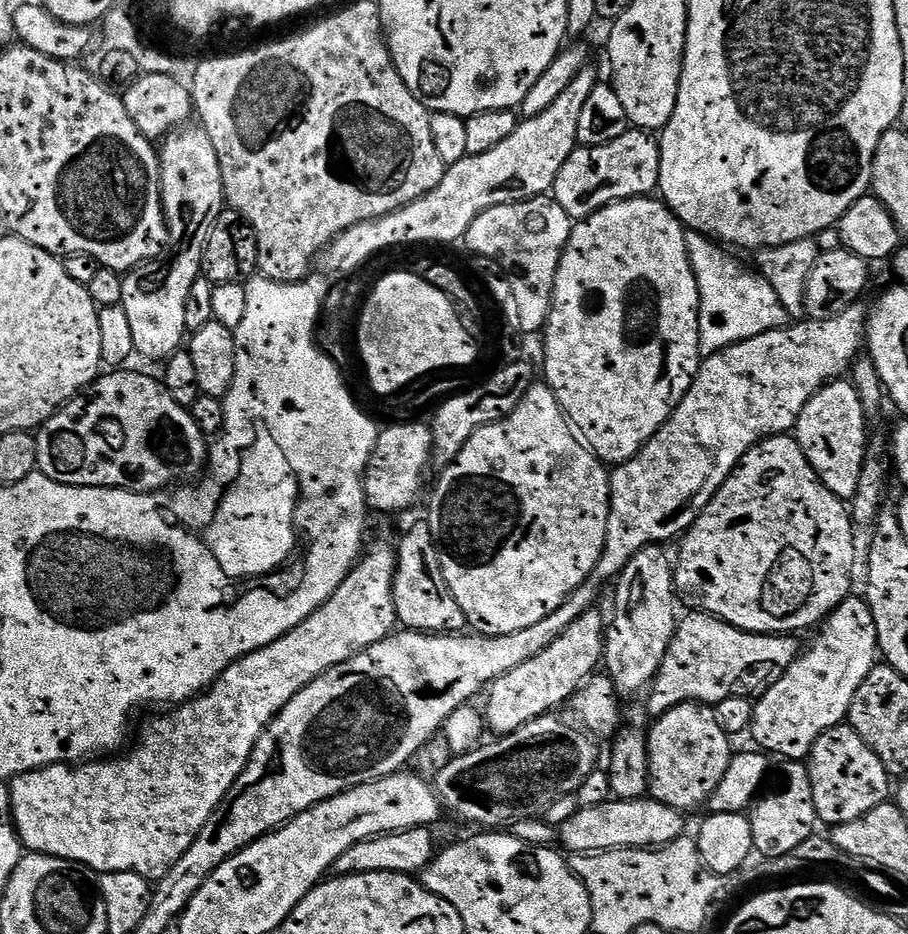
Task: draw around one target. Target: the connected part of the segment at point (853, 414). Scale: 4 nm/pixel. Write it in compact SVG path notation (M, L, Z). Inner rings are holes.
M843 375L831 376L827 384L821 384L817 392L802 402L792 419L790 434L820 479L837 494L844 494L859 478L860 467L865 467L858 406L855 405L854 394L850 386L846 386Z

